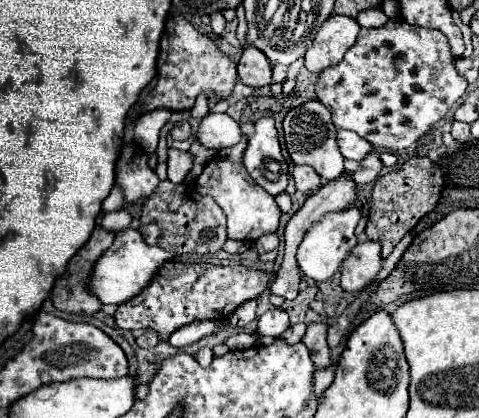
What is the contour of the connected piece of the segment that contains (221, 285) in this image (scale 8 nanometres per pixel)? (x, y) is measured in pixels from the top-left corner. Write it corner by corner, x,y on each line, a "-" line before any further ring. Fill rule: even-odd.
167,261
141,295
119,305
115,323
131,331
149,327
161,335
161,341
167,341
173,331
197,319
227,319
243,301
259,297
267,287
267,279
267,273
245,265

